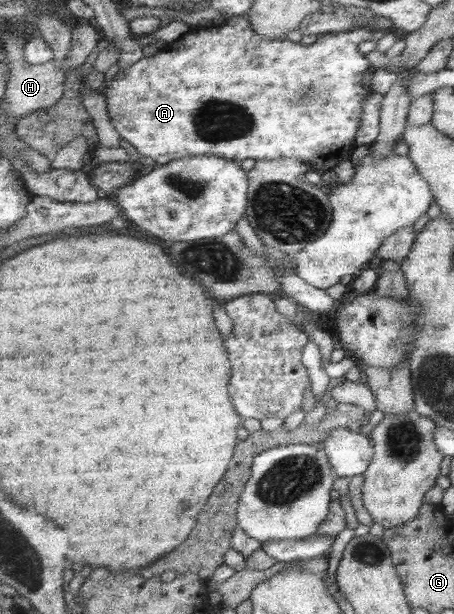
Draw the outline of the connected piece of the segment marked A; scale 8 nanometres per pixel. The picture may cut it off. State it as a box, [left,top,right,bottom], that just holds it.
[103,17,376,170]

